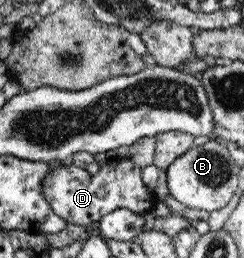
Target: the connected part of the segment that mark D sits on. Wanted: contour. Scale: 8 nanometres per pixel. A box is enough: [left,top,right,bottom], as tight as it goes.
[45,156,158,228]

